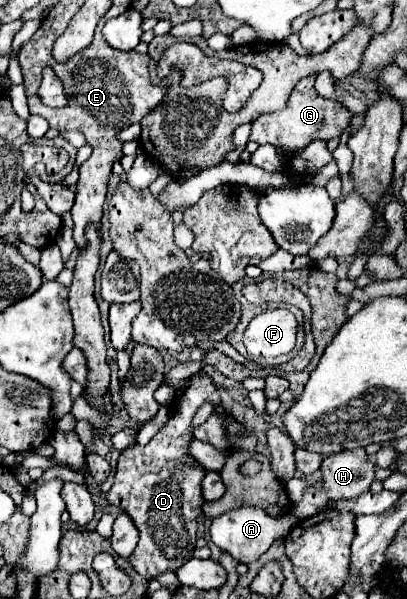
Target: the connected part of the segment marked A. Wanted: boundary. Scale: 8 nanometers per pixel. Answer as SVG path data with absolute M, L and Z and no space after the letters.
M239 507L235 511L229 511L217 519L213 519L211 523L211 539L213 543L221 549L227 551L231 557L235 557L237 561L249 565L253 561L257 561L275 539L283 539L289 535L289 531L295 527L297 519L287 513L281 517L269 517L263 509L259 507Z

